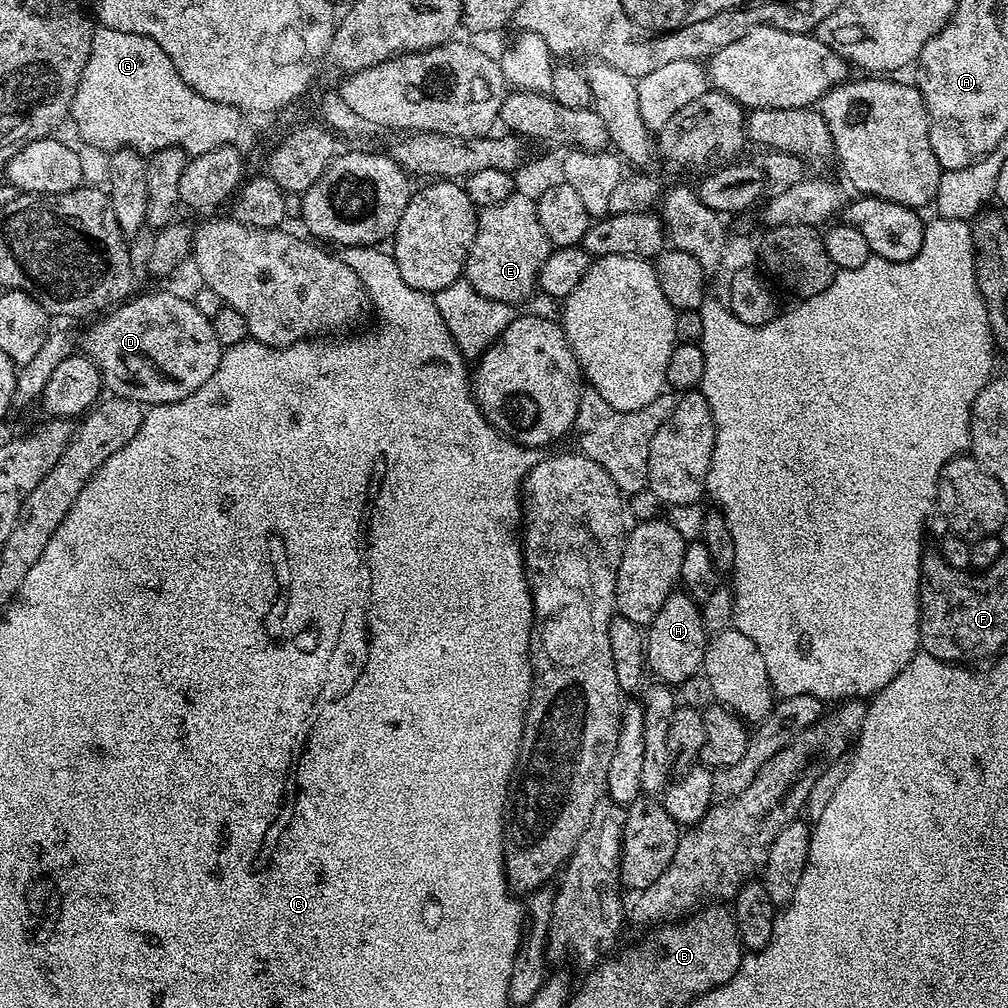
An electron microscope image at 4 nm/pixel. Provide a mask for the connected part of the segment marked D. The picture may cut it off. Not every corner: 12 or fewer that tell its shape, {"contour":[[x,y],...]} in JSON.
{"contour":[[146,292],[85,330],[111,395],[195,395],[224,347],[191,299]]}

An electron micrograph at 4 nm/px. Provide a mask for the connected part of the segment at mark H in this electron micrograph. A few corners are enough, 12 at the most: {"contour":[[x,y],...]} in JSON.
{"contour":[[669,592],[646,628],[646,664],[678,686],[704,667],[701,605]]}

